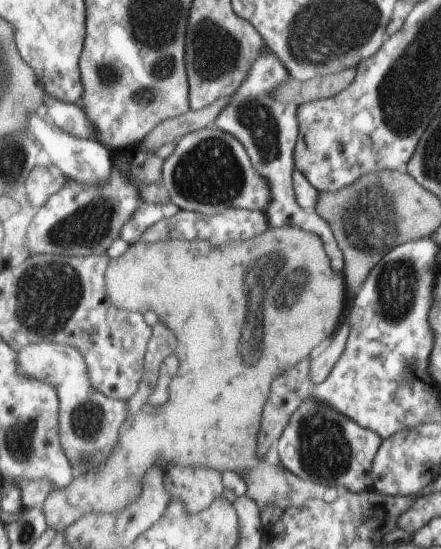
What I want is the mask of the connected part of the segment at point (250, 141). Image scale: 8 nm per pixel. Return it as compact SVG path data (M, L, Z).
M266 48L265 54L257 56L251 70L247 72L247 78L243 80L243 88L231 95L229 104L223 108L223 112L217 116L214 122L219 130L231 134L245 145L250 159L254 163L255 170L269 182L271 188L271 203L263 210L269 226L275 228L297 227L305 232L315 232L325 245L327 256L331 259L331 268L335 272L343 273L343 253L337 245L333 230L324 218L319 214L309 212L297 201L294 193L293 174L295 162L293 152L298 144L298 136L301 125L298 123L298 102L281 102L273 98L273 92L279 84L289 80L289 72L283 66L283 62Z

